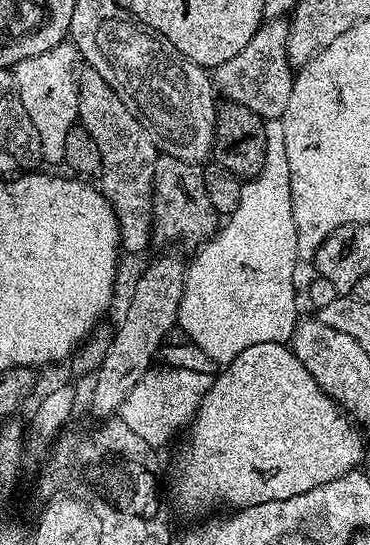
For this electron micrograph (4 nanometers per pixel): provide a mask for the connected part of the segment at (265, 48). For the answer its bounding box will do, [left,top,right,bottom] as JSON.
[213,20,293,119]

